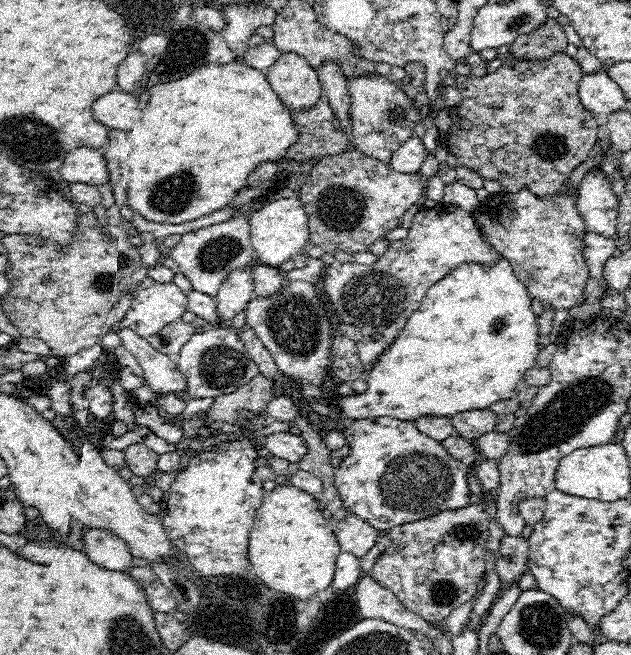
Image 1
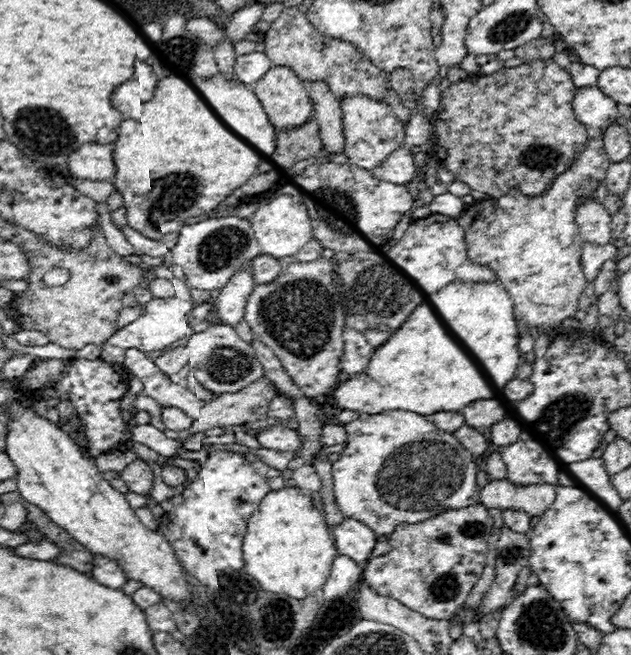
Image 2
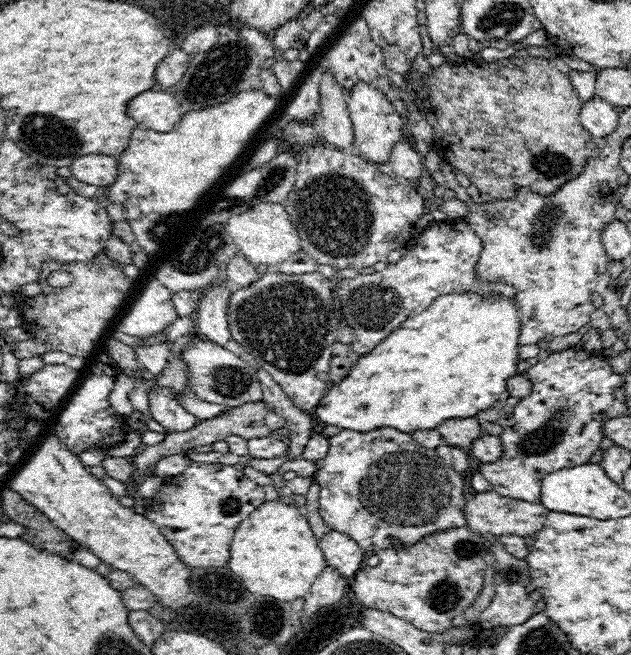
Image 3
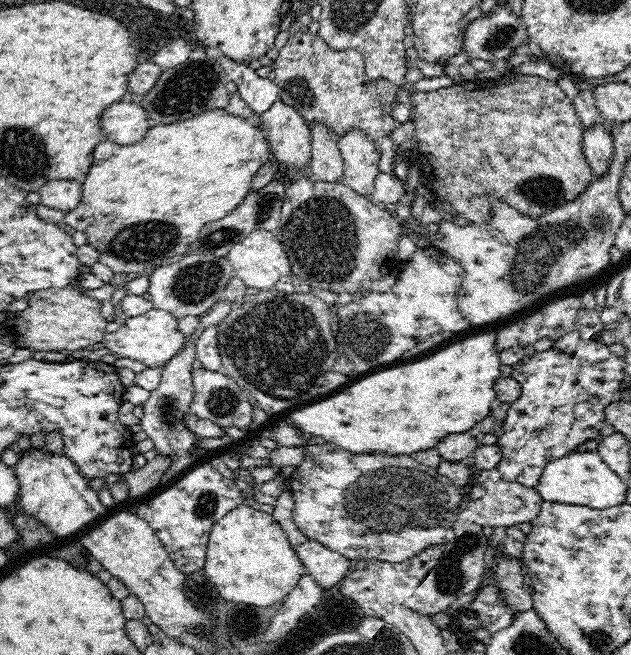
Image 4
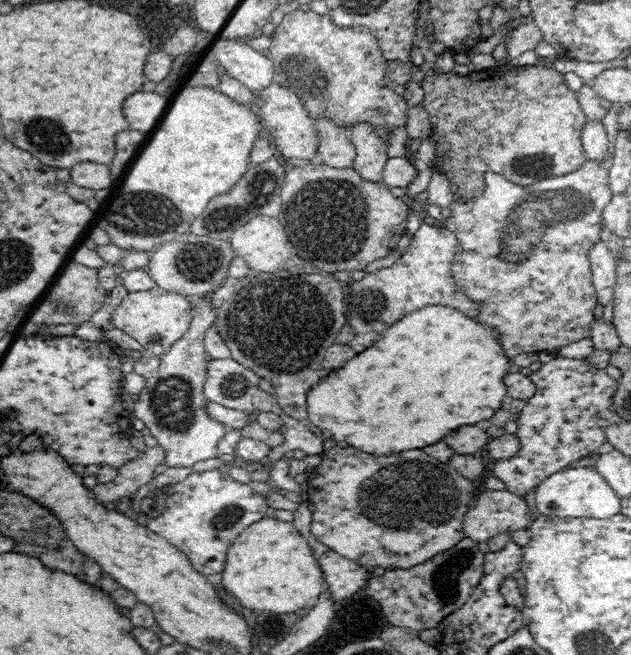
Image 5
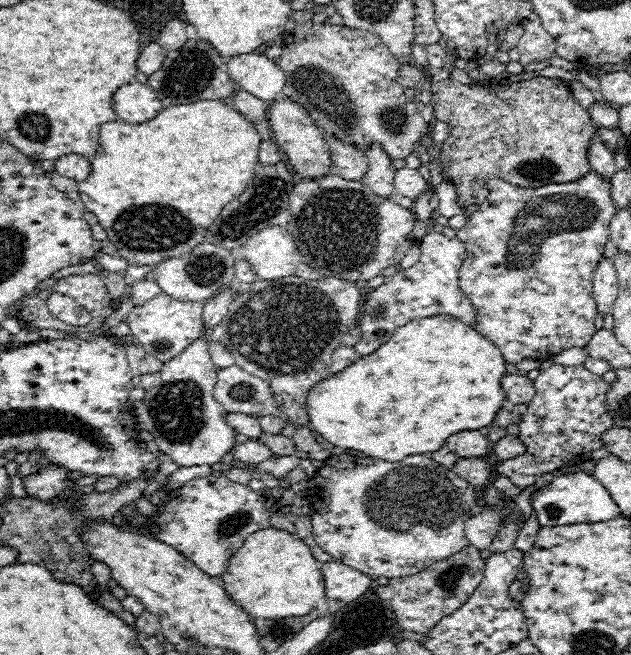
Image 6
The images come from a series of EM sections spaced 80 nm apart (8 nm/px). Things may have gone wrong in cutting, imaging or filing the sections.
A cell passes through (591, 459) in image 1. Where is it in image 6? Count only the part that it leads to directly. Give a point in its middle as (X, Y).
(576, 497)

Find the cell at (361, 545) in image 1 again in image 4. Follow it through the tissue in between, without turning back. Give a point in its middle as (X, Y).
(328, 567)

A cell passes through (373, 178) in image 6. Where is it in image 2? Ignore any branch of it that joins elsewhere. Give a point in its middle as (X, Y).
(372, 132)

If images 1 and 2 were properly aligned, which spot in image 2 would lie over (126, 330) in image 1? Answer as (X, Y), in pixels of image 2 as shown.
(129, 346)

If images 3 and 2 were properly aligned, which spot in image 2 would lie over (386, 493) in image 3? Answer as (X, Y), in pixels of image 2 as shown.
(402, 483)

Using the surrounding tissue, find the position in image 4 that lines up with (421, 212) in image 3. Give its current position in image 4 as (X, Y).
(400, 235)

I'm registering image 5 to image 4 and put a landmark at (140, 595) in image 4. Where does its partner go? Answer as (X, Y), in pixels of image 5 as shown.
(153, 600)

